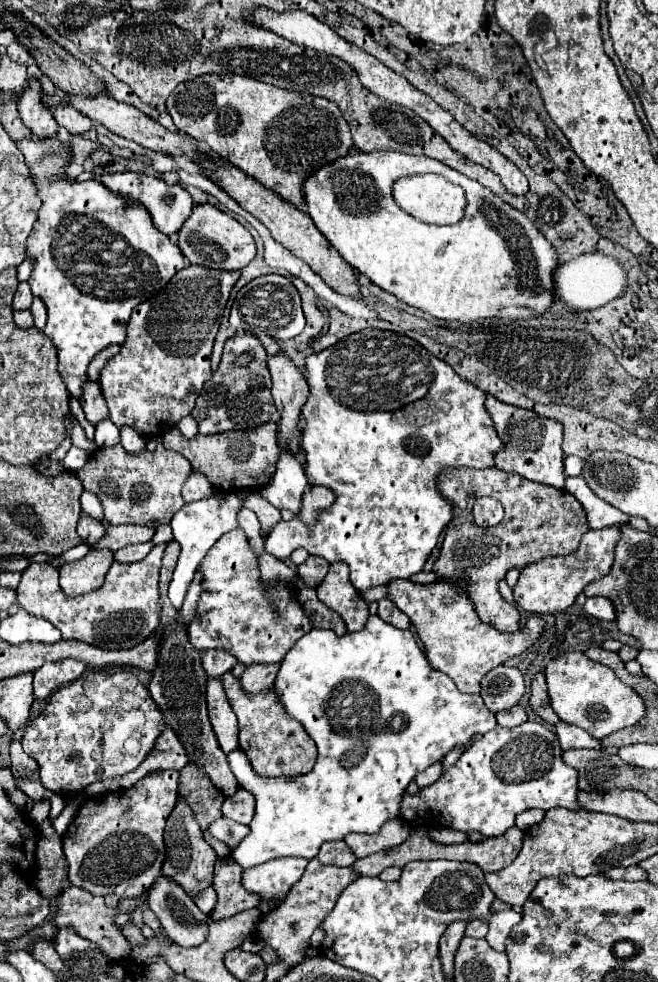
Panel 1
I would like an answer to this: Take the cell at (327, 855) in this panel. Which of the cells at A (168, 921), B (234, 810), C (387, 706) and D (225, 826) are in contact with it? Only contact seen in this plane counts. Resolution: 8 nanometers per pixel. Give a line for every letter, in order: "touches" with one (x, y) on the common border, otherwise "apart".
A: apart
B: apart
C: touches (326, 842)
D: apart

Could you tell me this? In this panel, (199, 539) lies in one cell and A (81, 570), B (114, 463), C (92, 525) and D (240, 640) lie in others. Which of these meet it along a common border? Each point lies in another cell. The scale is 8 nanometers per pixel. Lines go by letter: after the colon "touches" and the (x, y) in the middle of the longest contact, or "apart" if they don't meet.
A: apart
B: touches (175, 513)
C: apart
D: touches (213, 545)

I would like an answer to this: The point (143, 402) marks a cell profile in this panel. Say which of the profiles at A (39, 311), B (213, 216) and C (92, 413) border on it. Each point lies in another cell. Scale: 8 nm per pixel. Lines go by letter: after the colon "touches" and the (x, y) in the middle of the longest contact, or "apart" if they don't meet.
A: apart
B: touches (213, 268)
C: touches (104, 399)

